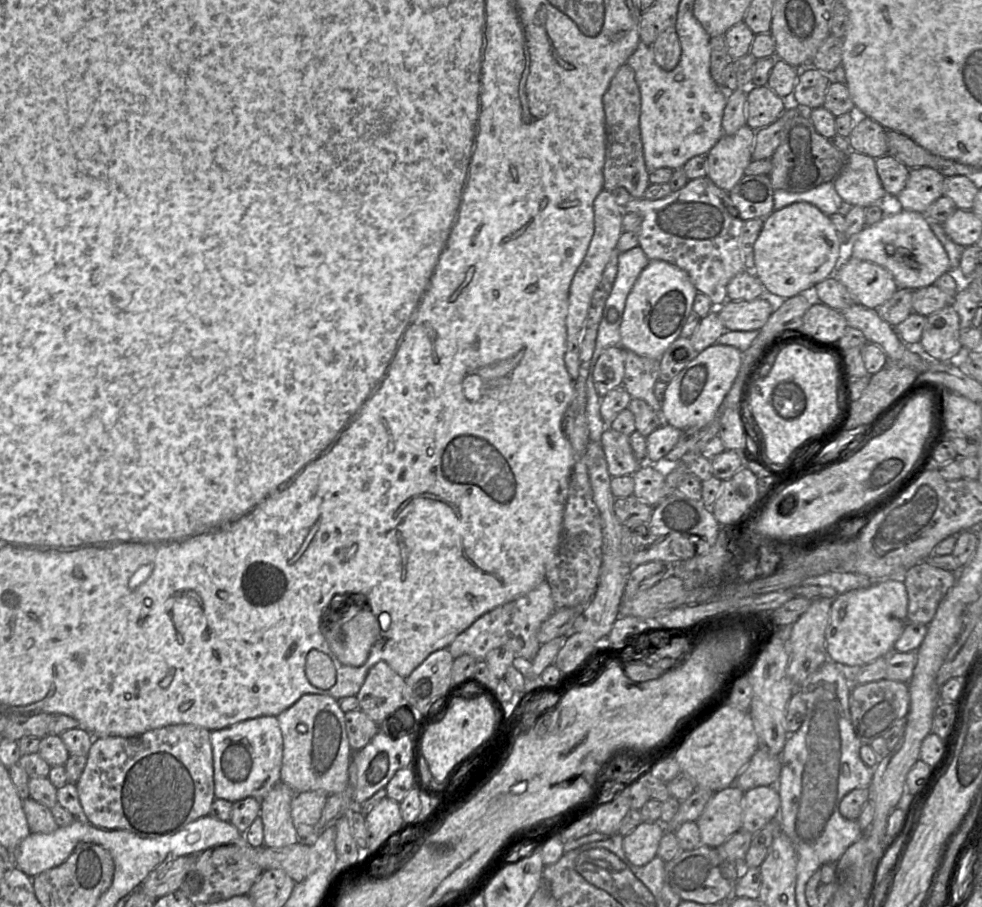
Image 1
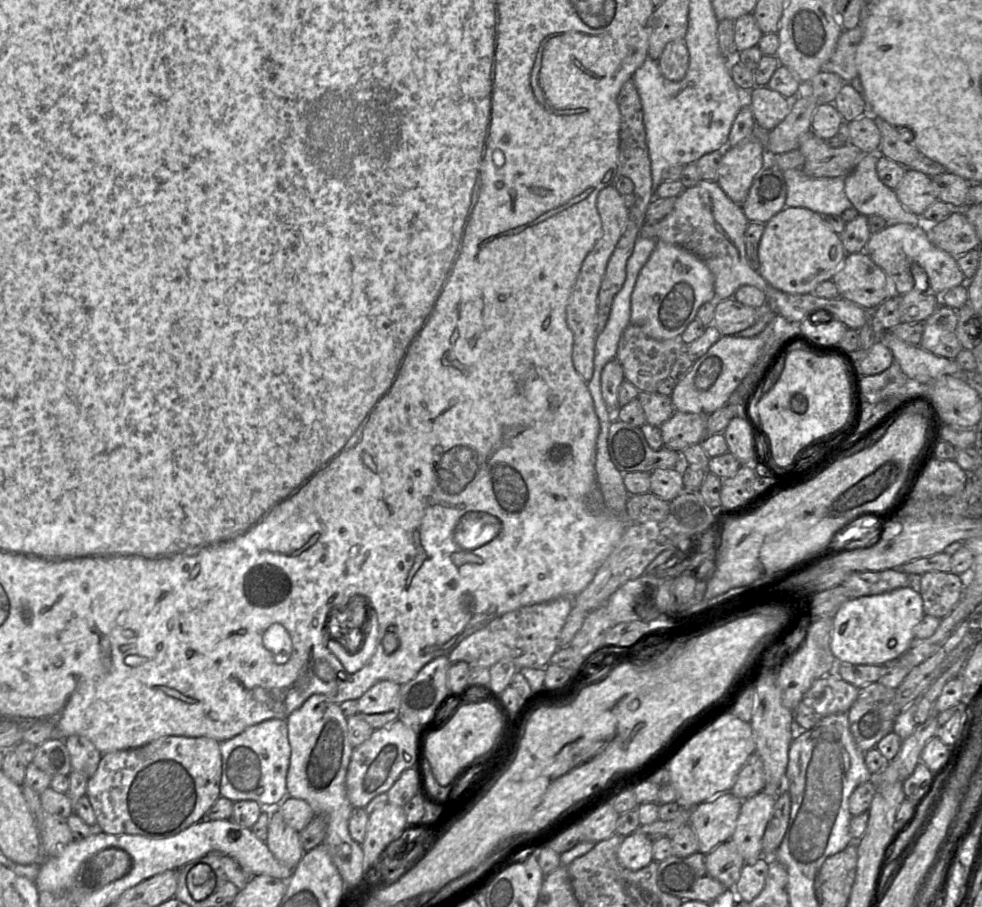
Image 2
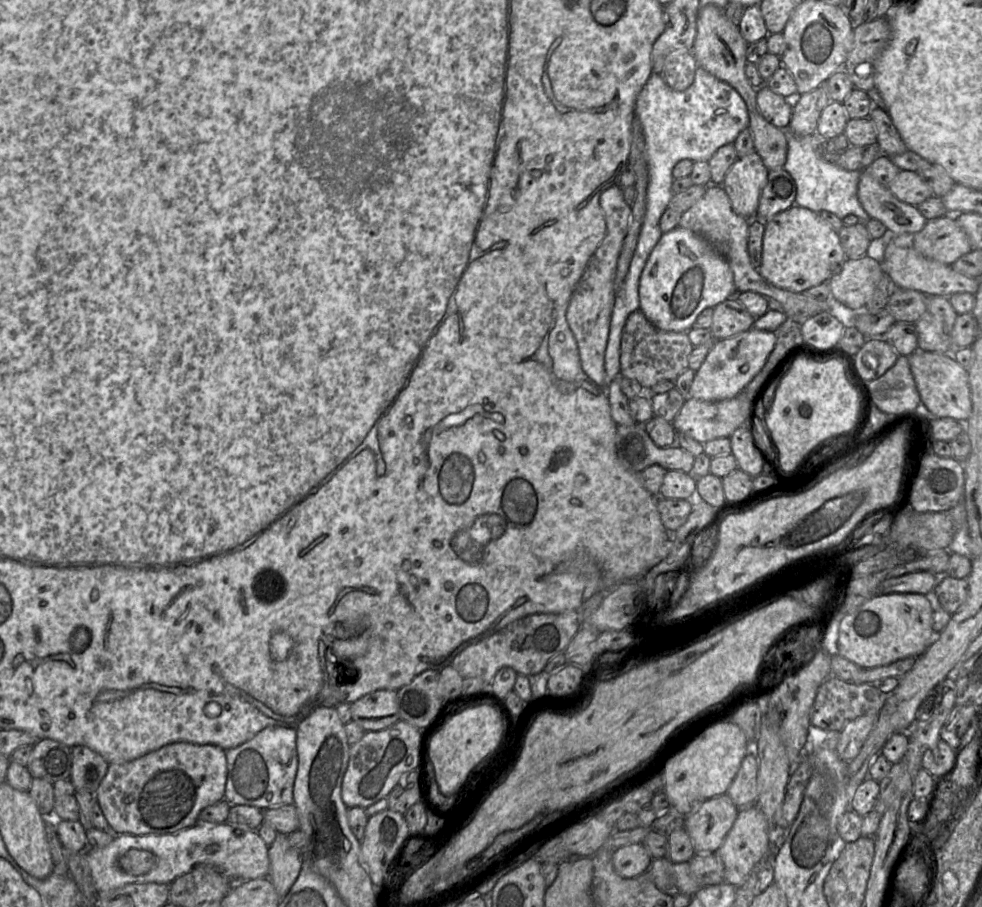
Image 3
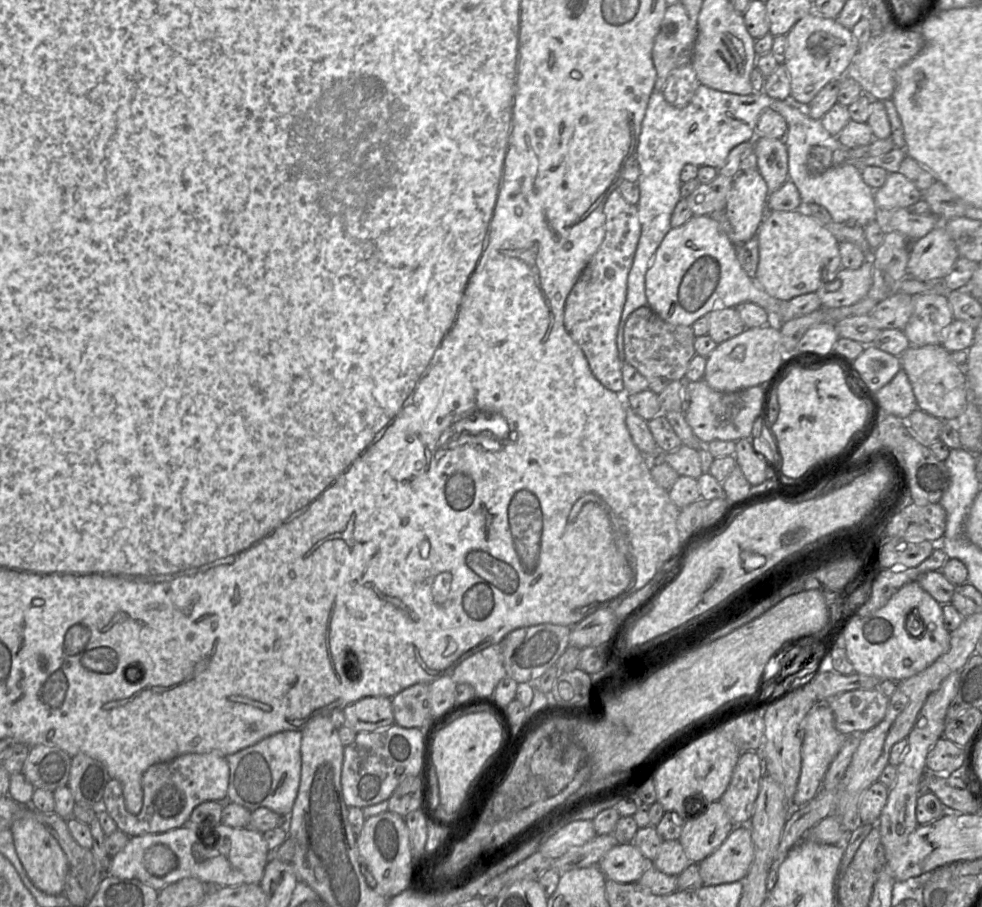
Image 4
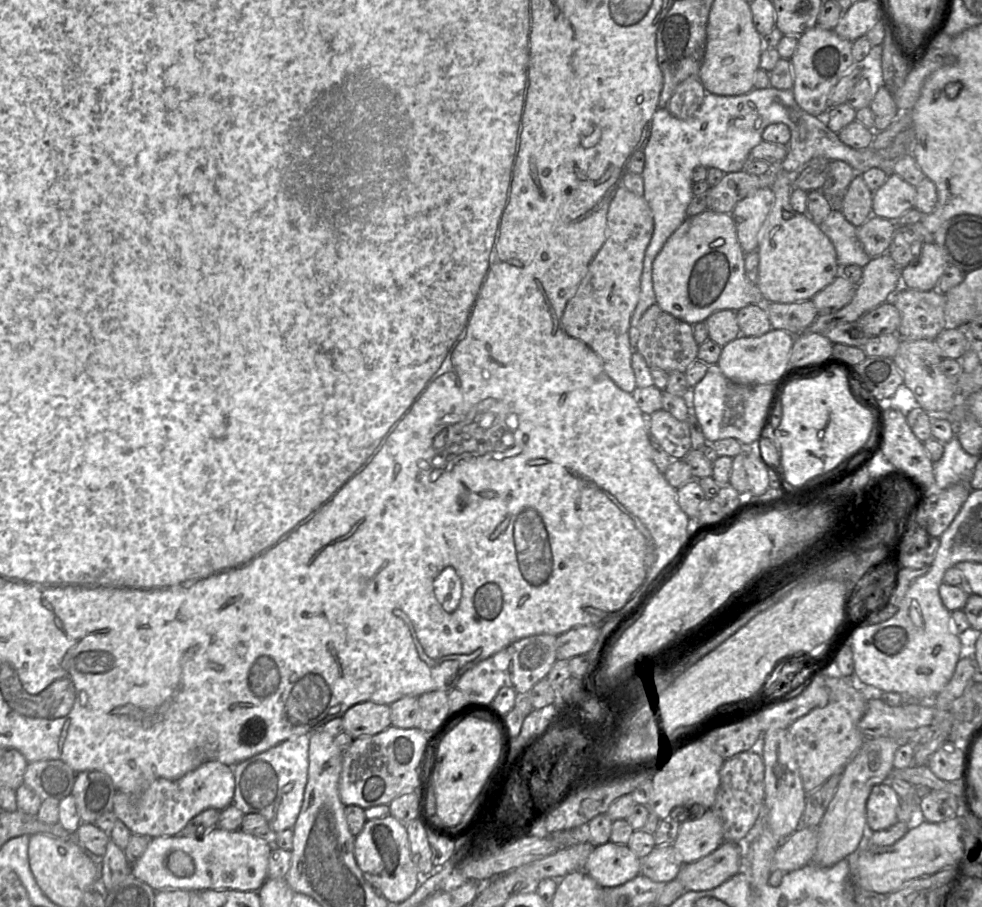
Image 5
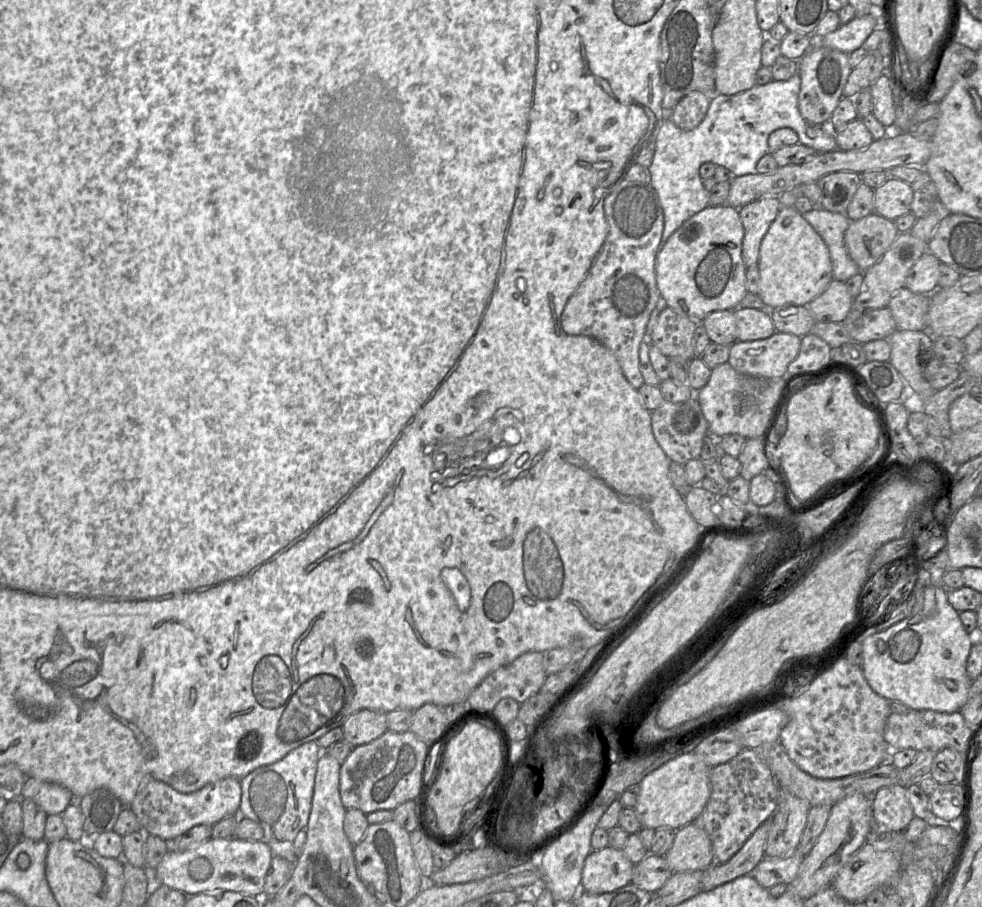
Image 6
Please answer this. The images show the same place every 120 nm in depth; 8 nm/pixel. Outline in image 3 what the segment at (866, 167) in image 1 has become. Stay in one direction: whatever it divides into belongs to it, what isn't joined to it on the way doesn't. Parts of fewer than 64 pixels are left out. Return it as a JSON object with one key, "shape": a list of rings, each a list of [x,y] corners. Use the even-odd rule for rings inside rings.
{"shape":[[[861,171],[857,196],[868,216],[880,221],[892,236],[914,235],[927,221],[916,206],[898,200],[867,171]]]}

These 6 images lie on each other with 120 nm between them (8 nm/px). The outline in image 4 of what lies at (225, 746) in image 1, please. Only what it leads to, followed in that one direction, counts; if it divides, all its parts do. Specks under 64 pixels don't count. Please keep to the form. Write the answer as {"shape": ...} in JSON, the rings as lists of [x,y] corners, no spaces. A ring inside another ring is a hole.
{"shape":[[[283,731],[226,756],[230,769],[227,801],[242,805],[250,812],[268,808],[287,818],[300,784],[301,740],[301,731]]]}

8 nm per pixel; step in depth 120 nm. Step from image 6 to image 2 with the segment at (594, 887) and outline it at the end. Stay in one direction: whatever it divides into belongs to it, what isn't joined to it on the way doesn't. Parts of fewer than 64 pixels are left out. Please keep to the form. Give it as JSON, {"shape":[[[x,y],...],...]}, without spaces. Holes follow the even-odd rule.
{"shape":[[[633,832],[623,837],[618,850],[618,861],[631,871],[643,869],[653,861],[652,846],[653,842],[642,833]]]}

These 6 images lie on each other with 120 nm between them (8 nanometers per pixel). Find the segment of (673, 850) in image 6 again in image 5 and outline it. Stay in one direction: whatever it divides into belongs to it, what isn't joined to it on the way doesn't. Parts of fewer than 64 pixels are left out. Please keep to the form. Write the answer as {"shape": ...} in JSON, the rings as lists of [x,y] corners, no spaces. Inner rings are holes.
{"shape":[[[711,808],[699,818],[688,818],[681,822],[673,847],[683,864],[695,862],[714,850],[723,840],[723,828]]]}

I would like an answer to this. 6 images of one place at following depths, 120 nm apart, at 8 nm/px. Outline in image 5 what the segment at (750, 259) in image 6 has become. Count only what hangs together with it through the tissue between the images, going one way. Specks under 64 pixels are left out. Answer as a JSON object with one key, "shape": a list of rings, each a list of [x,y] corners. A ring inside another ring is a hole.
{"shape":[[[761,188],[740,200],[730,213],[735,223],[737,239],[745,253],[757,250],[762,225],[773,203],[772,190]]]}

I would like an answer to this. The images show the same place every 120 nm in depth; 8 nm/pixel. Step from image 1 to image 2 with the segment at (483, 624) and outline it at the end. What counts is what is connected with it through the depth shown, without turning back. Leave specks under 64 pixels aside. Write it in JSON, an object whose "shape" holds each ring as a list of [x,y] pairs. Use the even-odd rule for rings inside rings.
{"shape":[[[560,597],[555,600],[542,602],[530,606],[523,606],[518,609],[506,612],[493,619],[483,628],[470,634],[461,640],[448,654],[450,663],[464,661],[472,667],[490,668],[501,659],[511,660],[518,671],[520,668],[545,668],[558,650],[558,636],[566,623],[567,617],[573,608],[573,600],[569,597]]]}

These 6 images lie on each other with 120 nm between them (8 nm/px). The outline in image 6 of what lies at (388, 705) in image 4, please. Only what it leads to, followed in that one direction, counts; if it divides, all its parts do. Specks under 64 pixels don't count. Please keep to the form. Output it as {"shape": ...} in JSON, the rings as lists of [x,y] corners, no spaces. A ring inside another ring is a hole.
{"shape":[[[363,709],[350,715],[341,727],[343,739],[353,747],[367,744],[388,730],[386,713]]]}

